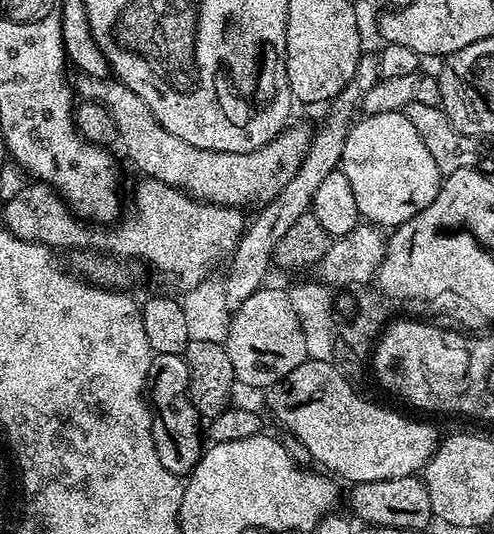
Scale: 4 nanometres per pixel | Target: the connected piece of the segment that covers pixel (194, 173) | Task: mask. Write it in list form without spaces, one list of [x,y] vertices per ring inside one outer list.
[[[78,74],[76,78],[76,94],[82,100],[93,99],[107,108],[111,117],[115,117],[120,142],[125,142],[130,161],[142,171],[140,174],[144,178],[163,181],[205,203],[221,203],[224,207],[238,209],[249,209],[252,203],[267,204],[287,185],[309,152],[311,131],[296,122],[282,129],[271,141],[267,141],[267,145],[251,153],[195,149],[195,145],[187,145],[187,141],[175,137],[175,133],[167,133],[167,129],[159,125],[155,113],[147,109],[147,101],[143,101],[139,93],[131,93],[131,89],[127,89],[120,79],[100,79],[83,74]]]

